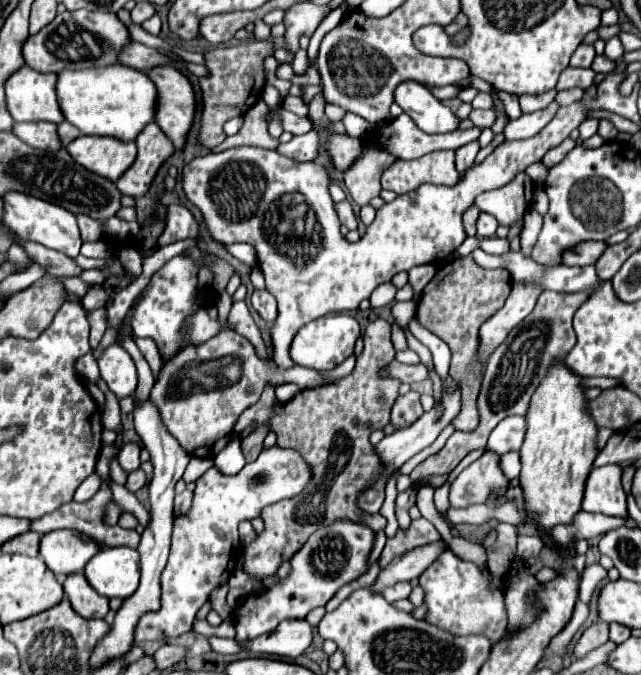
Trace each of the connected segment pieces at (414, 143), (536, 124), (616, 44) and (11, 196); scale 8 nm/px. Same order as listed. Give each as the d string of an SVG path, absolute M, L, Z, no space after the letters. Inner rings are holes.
M406 113L392 119L390 125L384 125L376 133L378 145L384 147L388 153L394 153L394 157L398 159L418 159L432 151L458 149L478 139L478 135L480 135L478 127L472 127L466 131L456 129L456 131L442 133L442 135L428 135L428 133L422 133L410 121L410 117L406 117Z
M552 101L542 111L534 111L534 113L522 115L516 121L510 121L506 125L506 129L504 129L506 139L530 139L530 137L534 137L536 133L540 133L552 121L552 117L556 115L556 111L558 111L558 103Z
M612 37L608 43L606 43L606 51L604 51L606 57L610 57L612 61L616 61L618 57L624 55L624 49L622 49L622 43L618 37Z
M8 191L2 195L4 201L4 213L2 213L2 223L12 229L12 233L22 239L22 241L36 241L48 249L60 251L68 257L78 257L80 255L80 231L78 231L78 223L76 217L72 213L68 213L66 209L52 205L48 201L42 201L38 197L26 195L26 193L18 193L18 191Z

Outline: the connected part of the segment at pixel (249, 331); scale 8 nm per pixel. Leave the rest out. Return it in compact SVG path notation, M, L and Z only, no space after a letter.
M238 301L233 303L232 311L228 315L228 321L236 327L236 331L240 335L244 335L246 339L250 339L254 343L254 347L258 349L258 355L260 357L266 357L266 347L264 347L264 341L262 341L262 335L256 327L256 323L252 321L250 317L250 311L248 311L248 305L244 301Z

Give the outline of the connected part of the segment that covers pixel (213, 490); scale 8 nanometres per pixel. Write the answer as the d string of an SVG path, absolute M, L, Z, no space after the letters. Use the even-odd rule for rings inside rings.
M266 449L260 457L244 465L238 475L222 475L210 467L194 489L192 507L184 517L174 519L172 545L166 569L162 573L162 607L158 613L146 613L138 623L136 643L142 641L172 641L182 633L192 631L192 621L198 609L208 601L212 589L228 583L242 547L238 537L238 523L258 517L260 509L282 499L290 499L310 481L310 465L294 449Z

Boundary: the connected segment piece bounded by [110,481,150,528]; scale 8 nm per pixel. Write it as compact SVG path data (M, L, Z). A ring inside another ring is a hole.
M111 481L110 489L114 500L124 511L132 513L145 528L150 520L149 511L138 501L134 493L130 493L124 486Z

